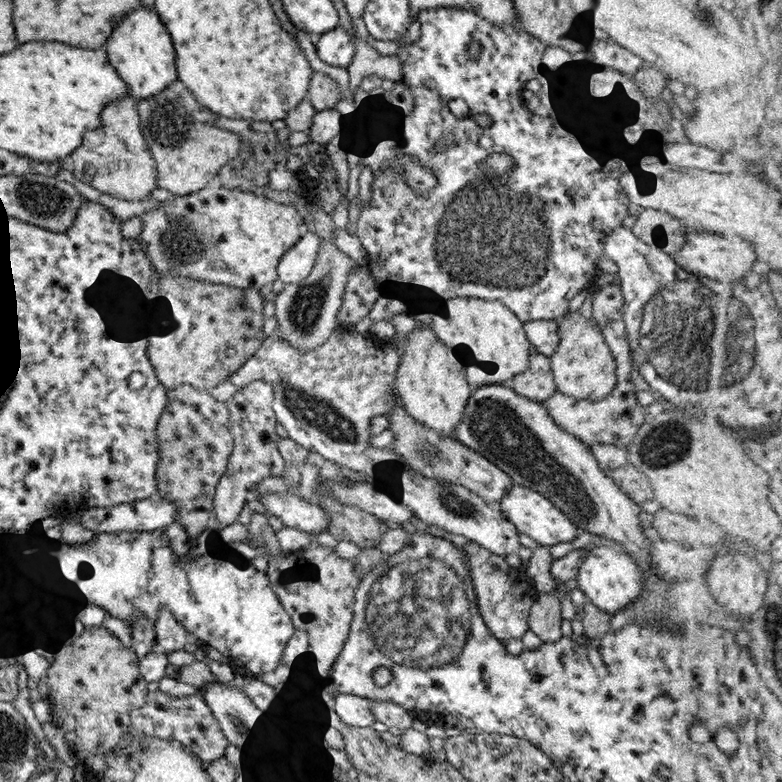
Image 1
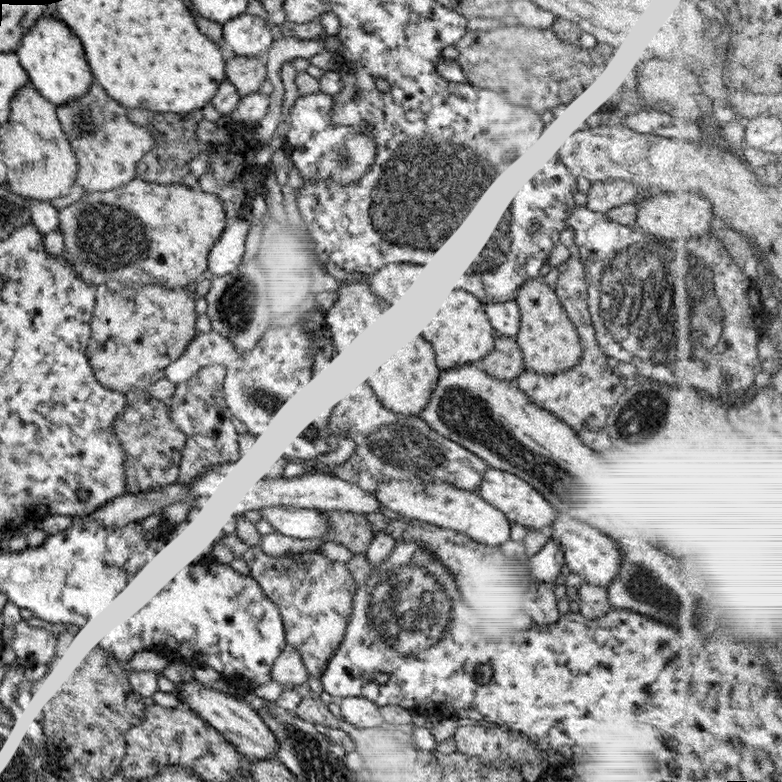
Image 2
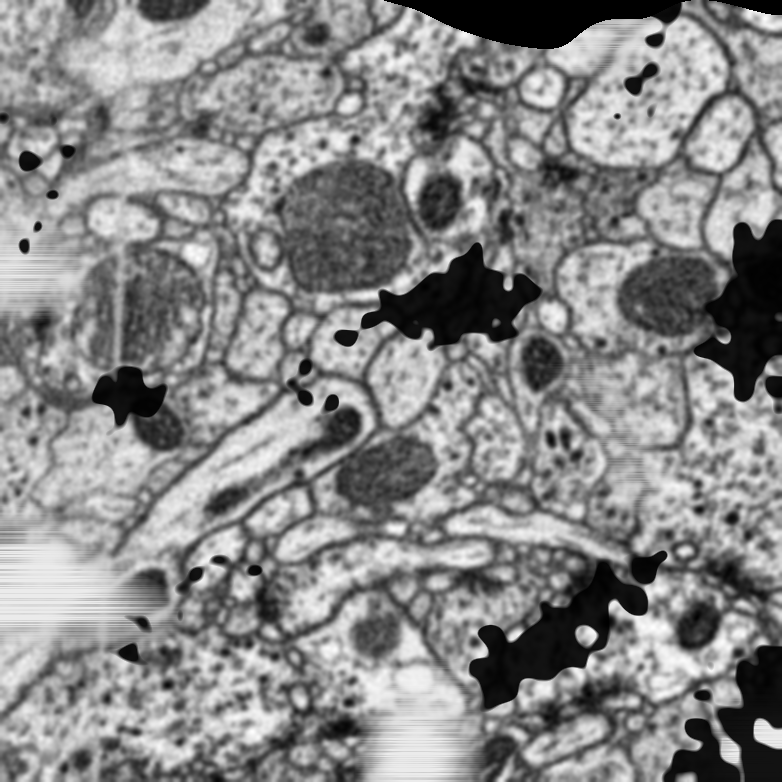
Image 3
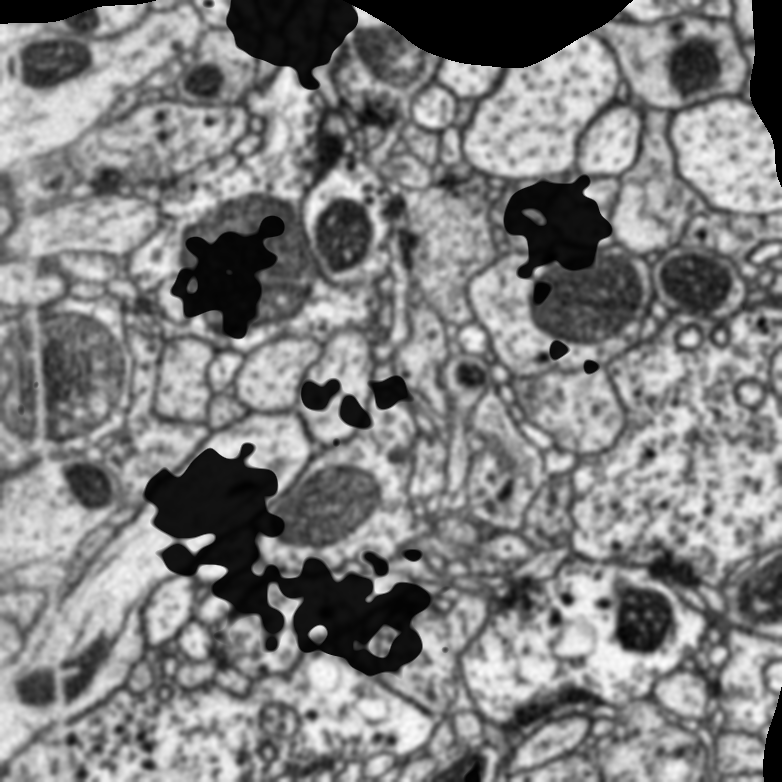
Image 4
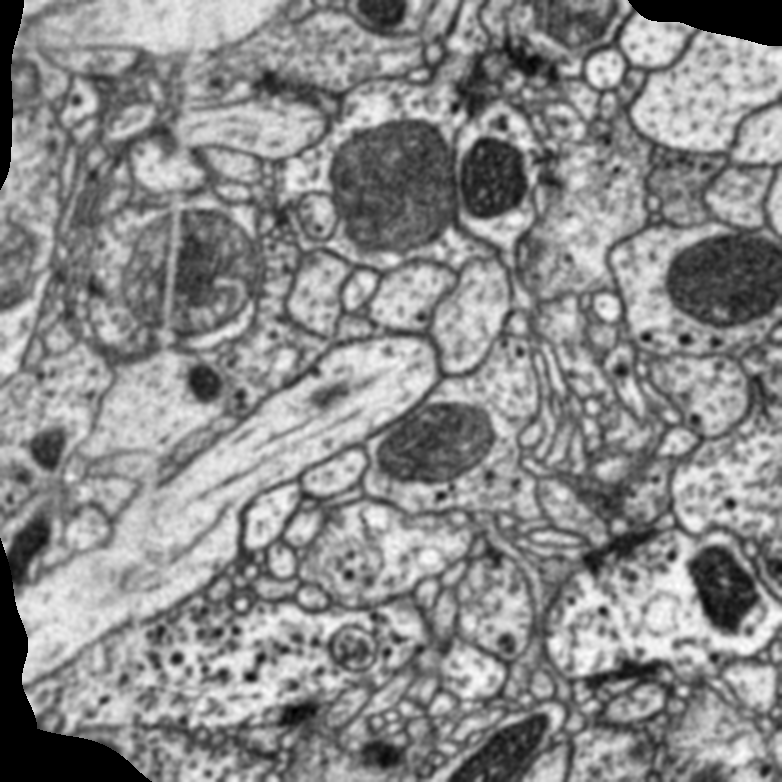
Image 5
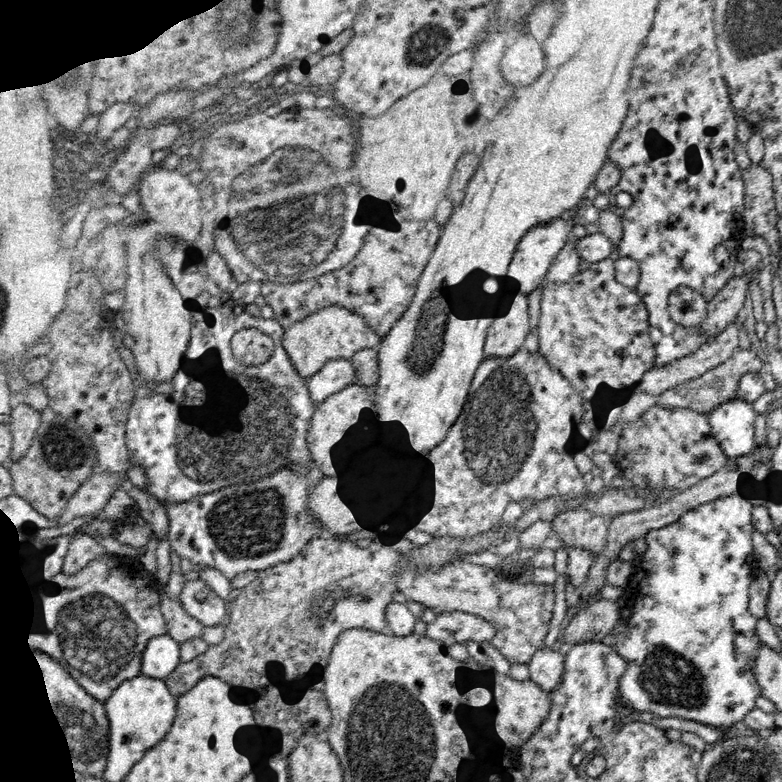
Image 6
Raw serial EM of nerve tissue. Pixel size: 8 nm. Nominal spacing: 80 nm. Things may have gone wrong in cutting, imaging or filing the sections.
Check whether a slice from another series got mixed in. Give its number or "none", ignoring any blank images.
none

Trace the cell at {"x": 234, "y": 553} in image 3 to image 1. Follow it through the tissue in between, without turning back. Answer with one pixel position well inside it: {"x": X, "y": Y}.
{"x": 610, "y": 580}

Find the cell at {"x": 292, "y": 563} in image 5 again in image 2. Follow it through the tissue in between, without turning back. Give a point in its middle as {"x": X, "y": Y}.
{"x": 544, "y": 567}

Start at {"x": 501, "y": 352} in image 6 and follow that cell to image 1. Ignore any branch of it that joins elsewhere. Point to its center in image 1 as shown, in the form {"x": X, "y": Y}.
{"x": 538, "y": 520}

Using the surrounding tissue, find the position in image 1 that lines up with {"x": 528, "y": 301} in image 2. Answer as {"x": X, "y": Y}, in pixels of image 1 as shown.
{"x": 566, "y": 320}

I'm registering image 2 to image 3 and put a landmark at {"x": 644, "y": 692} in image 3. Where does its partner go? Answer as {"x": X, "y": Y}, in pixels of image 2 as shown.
{"x": 133, "y": 653}

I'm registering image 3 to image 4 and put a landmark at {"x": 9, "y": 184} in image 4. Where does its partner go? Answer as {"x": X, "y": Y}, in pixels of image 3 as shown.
{"x": 111, "y": 114}

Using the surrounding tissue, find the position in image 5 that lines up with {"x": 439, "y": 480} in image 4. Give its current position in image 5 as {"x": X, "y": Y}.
{"x": 550, "y": 435}

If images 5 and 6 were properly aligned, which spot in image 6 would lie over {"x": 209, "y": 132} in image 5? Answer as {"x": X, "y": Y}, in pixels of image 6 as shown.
{"x": 152, "y": 256}

